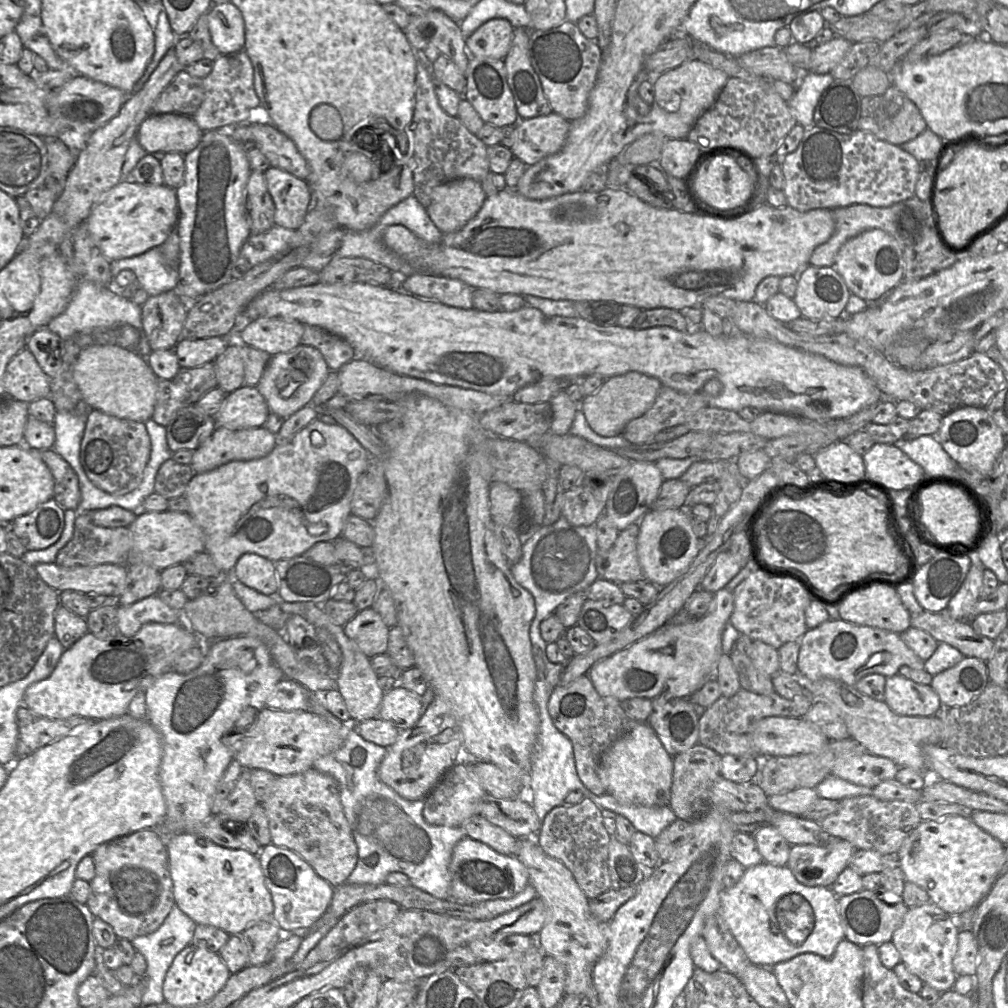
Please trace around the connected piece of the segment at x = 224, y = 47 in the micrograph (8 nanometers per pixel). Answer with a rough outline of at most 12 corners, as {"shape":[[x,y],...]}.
{"shape":[[233,3],[213,4],[211,40],[222,55],[244,50],[244,20]]}

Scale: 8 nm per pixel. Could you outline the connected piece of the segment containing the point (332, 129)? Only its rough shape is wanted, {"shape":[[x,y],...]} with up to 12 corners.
{"shape":[[315,105],[309,127],[322,140],[338,139],[343,123],[337,109]]}

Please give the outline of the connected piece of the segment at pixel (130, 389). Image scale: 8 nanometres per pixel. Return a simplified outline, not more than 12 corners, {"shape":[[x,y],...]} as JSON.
{"shape":[[116,345],[84,348],[73,377],[84,401],[145,423],[158,377]]}

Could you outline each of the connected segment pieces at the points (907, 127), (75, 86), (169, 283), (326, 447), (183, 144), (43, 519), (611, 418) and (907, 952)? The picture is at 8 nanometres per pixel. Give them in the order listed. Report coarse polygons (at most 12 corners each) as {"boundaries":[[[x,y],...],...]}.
{"boundaries":[[[891,85],[861,98],[858,130],[902,145],[927,128]],[[77,75],[45,106],[68,128],[91,133],[132,93]],[[159,247],[110,261],[113,278],[135,273],[150,297],[178,291],[177,268],[165,264]],[[315,419],[184,497],[224,575],[342,536],[370,455]],[[151,113],[136,139],[148,154],[185,155],[203,133],[190,116]],[[54,498],[12,521],[27,551],[56,543],[64,509]],[[636,371],[605,379],[579,409],[598,435],[620,435],[661,386]],[[933,902],[909,908],[891,941],[908,970],[952,989],[956,918]]]}

